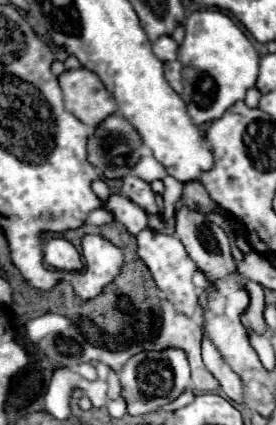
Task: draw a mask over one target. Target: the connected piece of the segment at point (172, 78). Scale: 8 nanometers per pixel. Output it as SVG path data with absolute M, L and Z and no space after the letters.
M175 60L175 62L169 62L169 64L163 64L165 68L165 78L167 82L171 84L171 88L177 92L177 94L183 94L183 82L181 82L181 62Z

